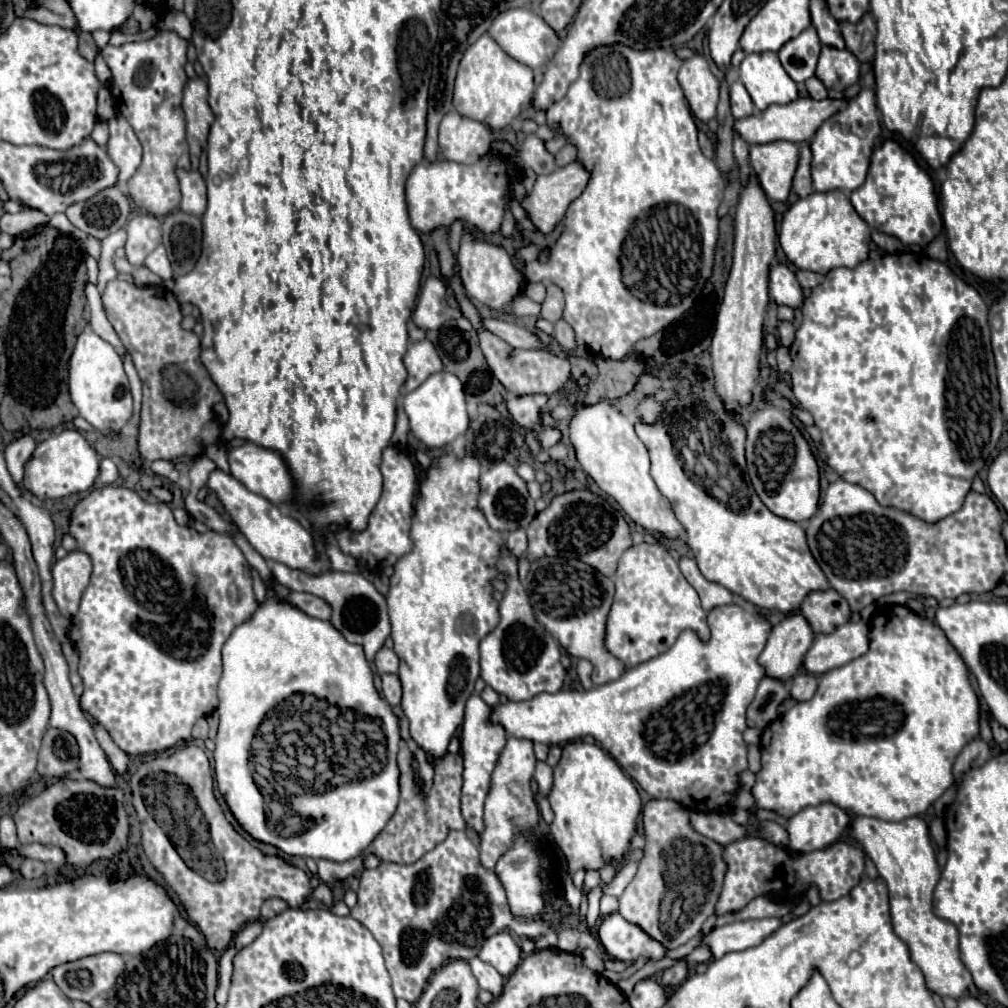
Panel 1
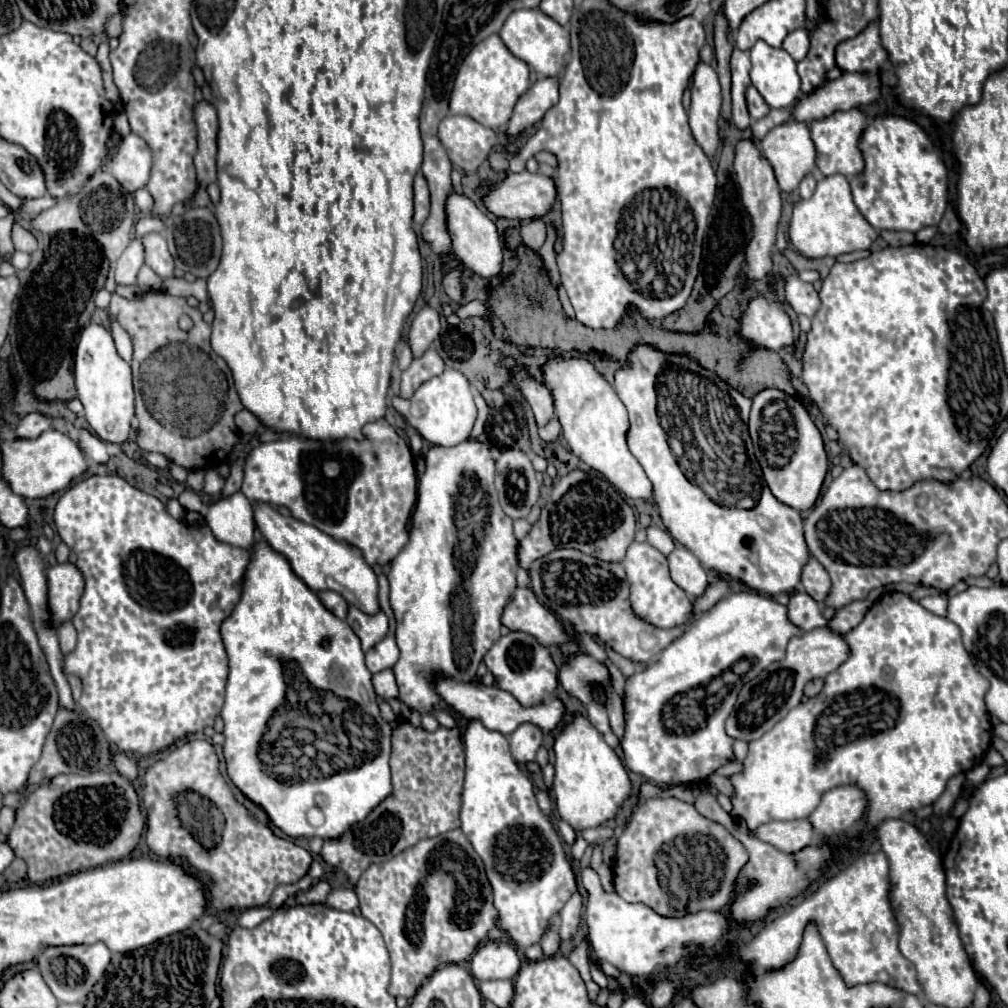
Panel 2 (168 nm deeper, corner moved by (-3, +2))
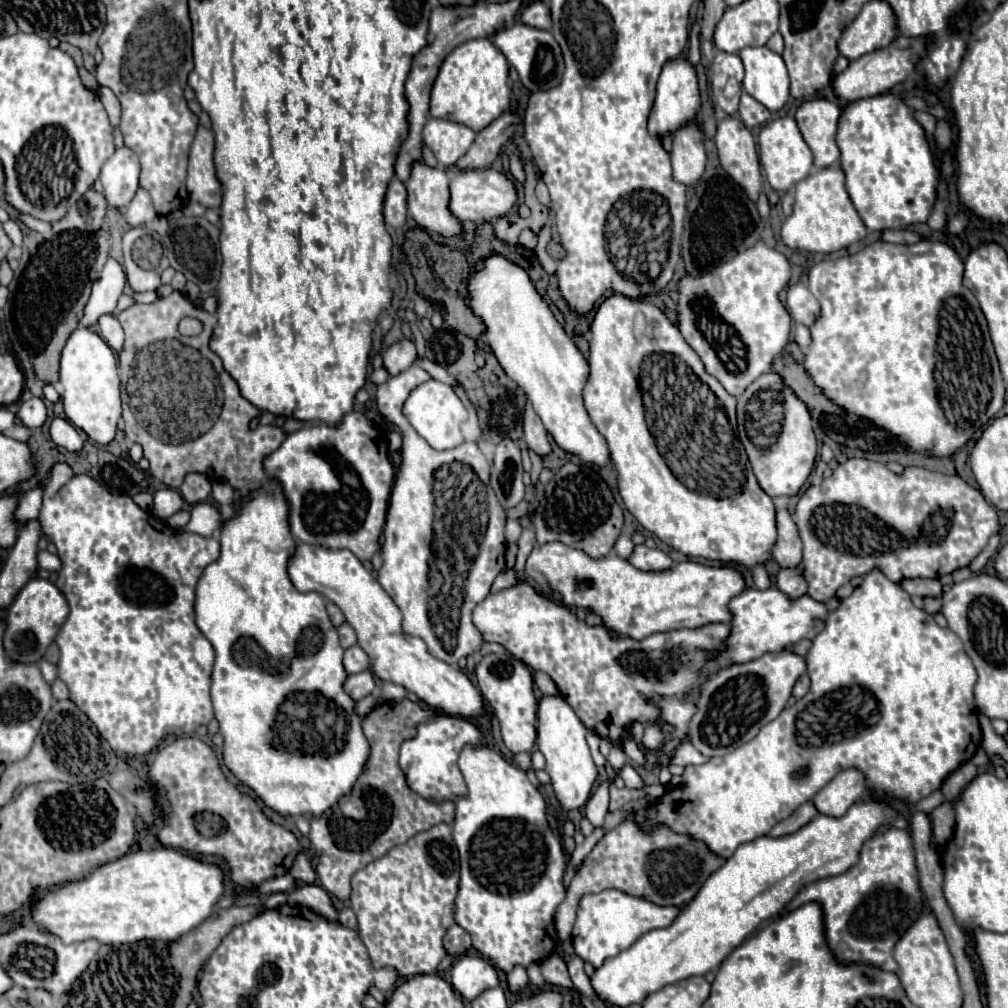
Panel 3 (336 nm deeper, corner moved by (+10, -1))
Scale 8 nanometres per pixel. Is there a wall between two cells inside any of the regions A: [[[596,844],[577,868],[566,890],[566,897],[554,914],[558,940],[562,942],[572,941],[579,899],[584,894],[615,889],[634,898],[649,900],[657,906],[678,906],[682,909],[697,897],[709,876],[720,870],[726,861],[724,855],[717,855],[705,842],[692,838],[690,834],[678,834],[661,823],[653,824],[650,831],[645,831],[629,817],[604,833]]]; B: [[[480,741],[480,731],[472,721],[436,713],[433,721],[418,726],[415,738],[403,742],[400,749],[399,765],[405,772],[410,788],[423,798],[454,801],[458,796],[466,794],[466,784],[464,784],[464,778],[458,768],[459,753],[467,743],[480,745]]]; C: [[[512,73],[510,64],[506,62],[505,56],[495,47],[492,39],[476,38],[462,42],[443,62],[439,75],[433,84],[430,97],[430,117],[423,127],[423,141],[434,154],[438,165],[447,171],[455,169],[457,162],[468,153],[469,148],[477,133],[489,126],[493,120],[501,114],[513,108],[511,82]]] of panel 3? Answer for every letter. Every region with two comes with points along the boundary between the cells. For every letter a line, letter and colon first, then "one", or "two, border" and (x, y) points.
A: one
B: one
C: two, border (430, 117), (451, 118), (454, 121), (462, 122), (477, 132)

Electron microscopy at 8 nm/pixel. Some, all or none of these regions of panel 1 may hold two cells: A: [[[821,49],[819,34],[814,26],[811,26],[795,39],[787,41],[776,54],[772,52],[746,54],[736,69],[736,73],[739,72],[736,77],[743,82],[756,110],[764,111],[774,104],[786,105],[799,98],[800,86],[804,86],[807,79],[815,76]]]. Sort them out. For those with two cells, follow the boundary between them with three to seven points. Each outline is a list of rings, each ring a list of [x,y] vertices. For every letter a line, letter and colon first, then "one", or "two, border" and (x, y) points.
A: two, border (776, 53), (782, 68), (799, 86)

